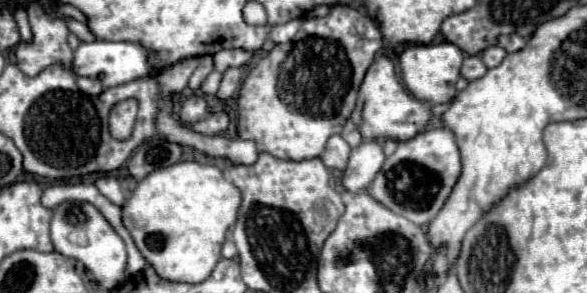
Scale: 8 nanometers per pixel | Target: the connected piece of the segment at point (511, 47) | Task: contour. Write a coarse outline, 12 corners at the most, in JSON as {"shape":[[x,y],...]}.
{"shape":[[501,35],[497,45],[507,53],[525,47],[525,39],[519,35]]}

